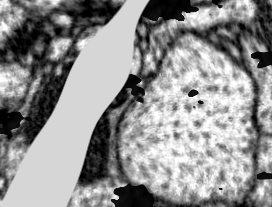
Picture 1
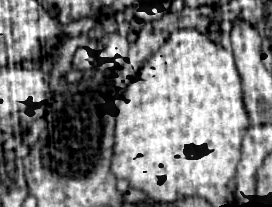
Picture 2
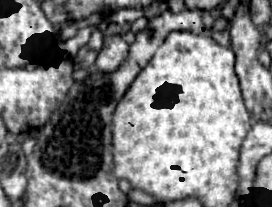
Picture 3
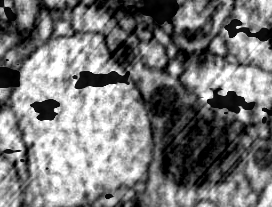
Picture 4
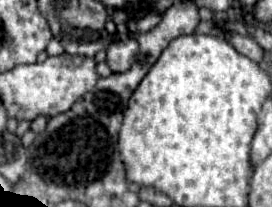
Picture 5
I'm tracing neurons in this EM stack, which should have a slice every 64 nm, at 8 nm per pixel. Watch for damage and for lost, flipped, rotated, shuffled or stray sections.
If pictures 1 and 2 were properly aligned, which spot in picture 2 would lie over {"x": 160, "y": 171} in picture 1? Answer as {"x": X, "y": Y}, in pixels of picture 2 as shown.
{"x": 142, "y": 165}

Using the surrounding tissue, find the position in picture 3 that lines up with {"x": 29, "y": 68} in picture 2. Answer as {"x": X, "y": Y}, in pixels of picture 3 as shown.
{"x": 27, "y": 70}

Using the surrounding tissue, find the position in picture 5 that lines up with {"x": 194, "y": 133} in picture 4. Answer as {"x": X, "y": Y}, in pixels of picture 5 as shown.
{"x": 77, "y": 133}

